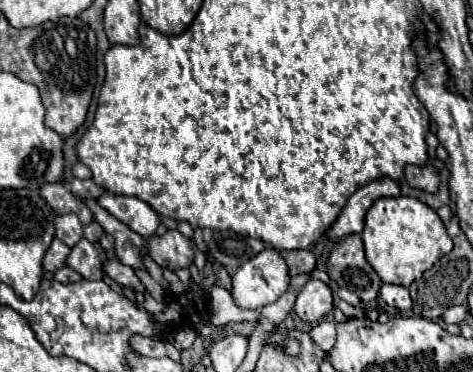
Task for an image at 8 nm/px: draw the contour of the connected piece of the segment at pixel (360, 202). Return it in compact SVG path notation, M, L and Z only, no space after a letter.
M387 177L377 179L377 181L373 181L373 183L357 189L357 193L353 193L353 197L343 207L341 215L337 217L337 221L329 227L327 237L331 241L339 241L339 239L347 237L351 233L361 233L367 209L379 197L397 197L397 195L399 195L399 183L391 181Z

